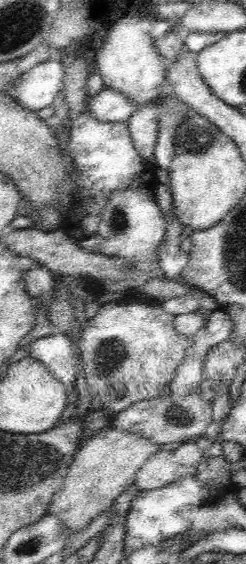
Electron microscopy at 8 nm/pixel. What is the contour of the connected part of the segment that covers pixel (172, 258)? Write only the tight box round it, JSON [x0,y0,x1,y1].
[159,213,188,280]

